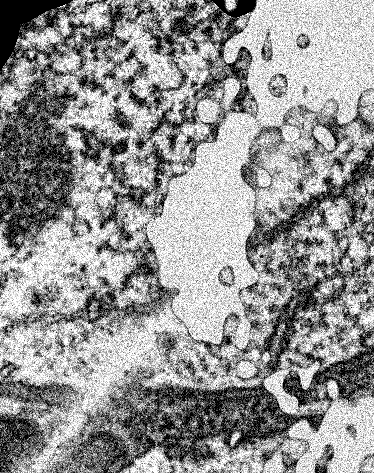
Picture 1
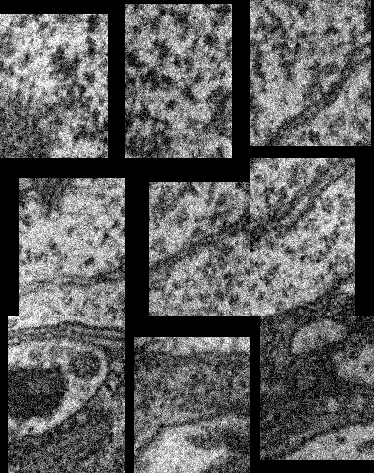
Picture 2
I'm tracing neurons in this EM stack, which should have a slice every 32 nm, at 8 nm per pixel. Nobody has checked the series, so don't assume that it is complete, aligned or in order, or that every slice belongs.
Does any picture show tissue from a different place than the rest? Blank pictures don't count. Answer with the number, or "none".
none

